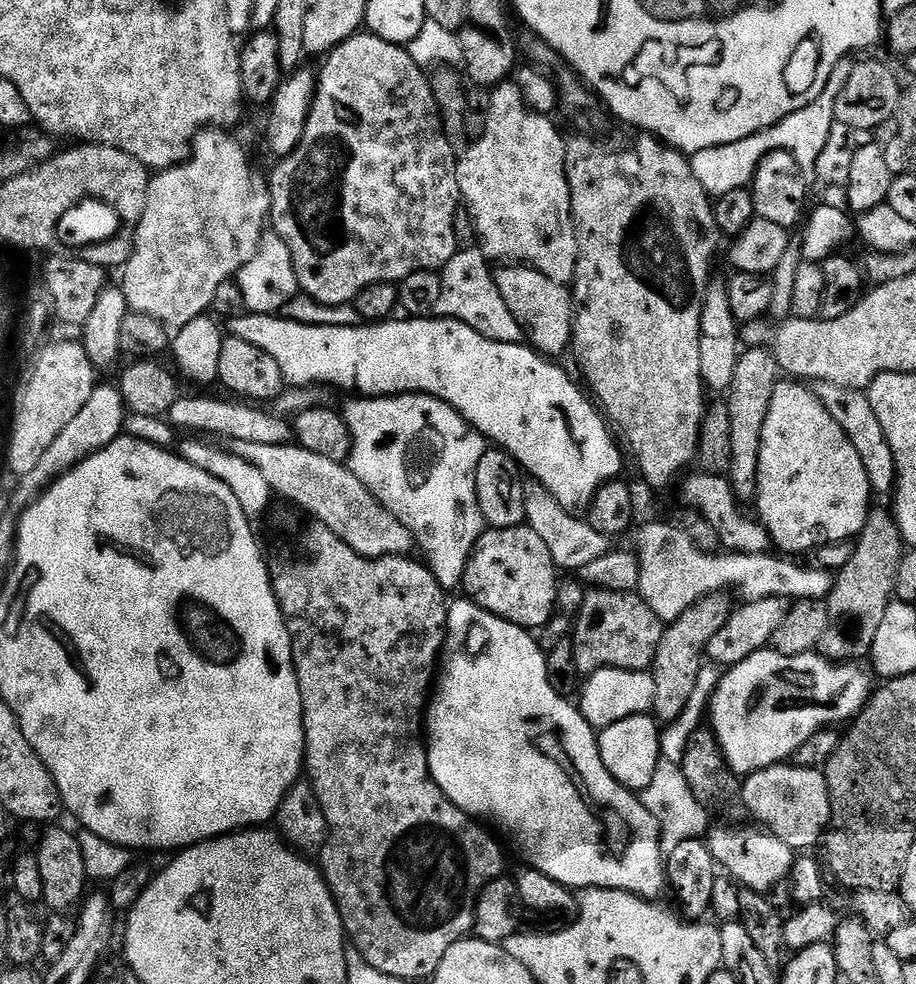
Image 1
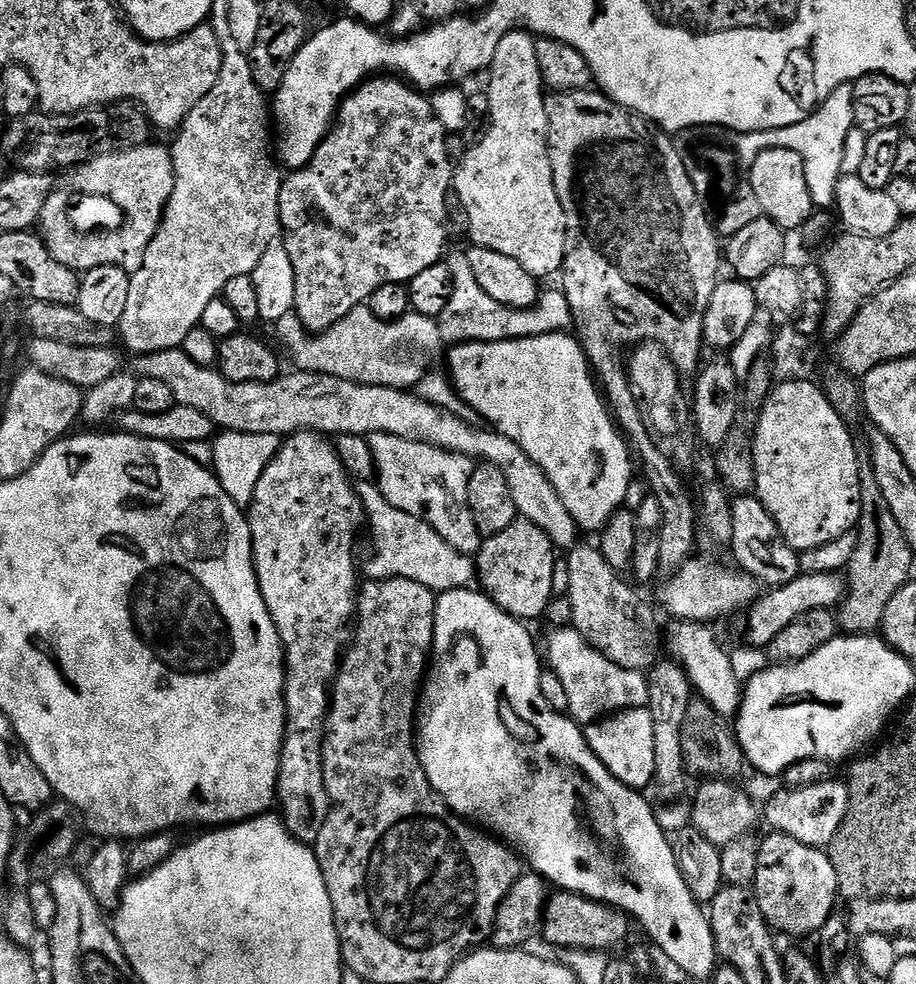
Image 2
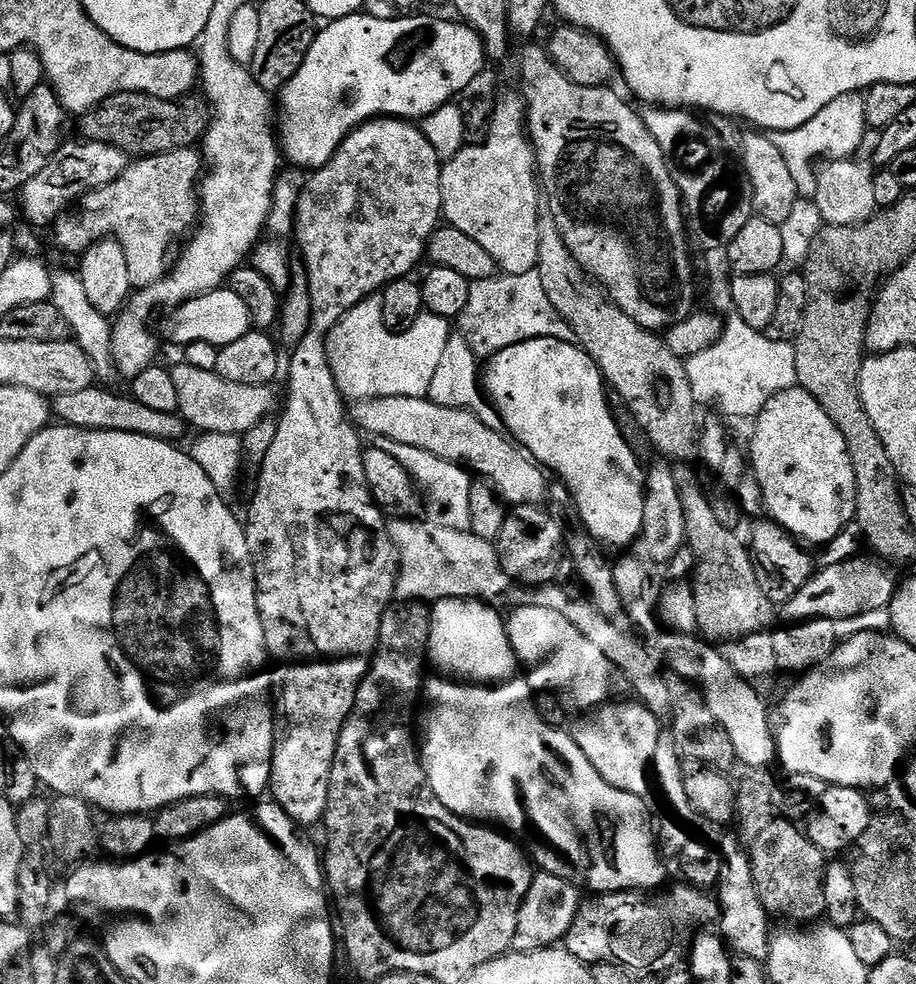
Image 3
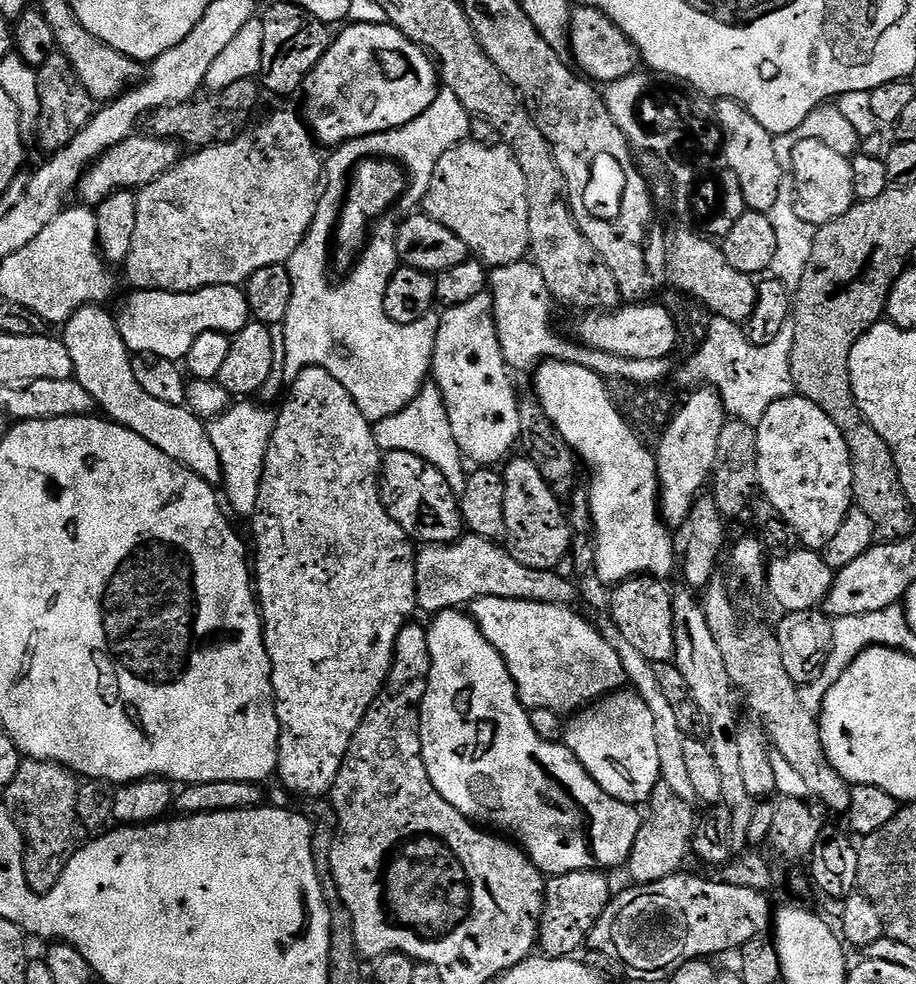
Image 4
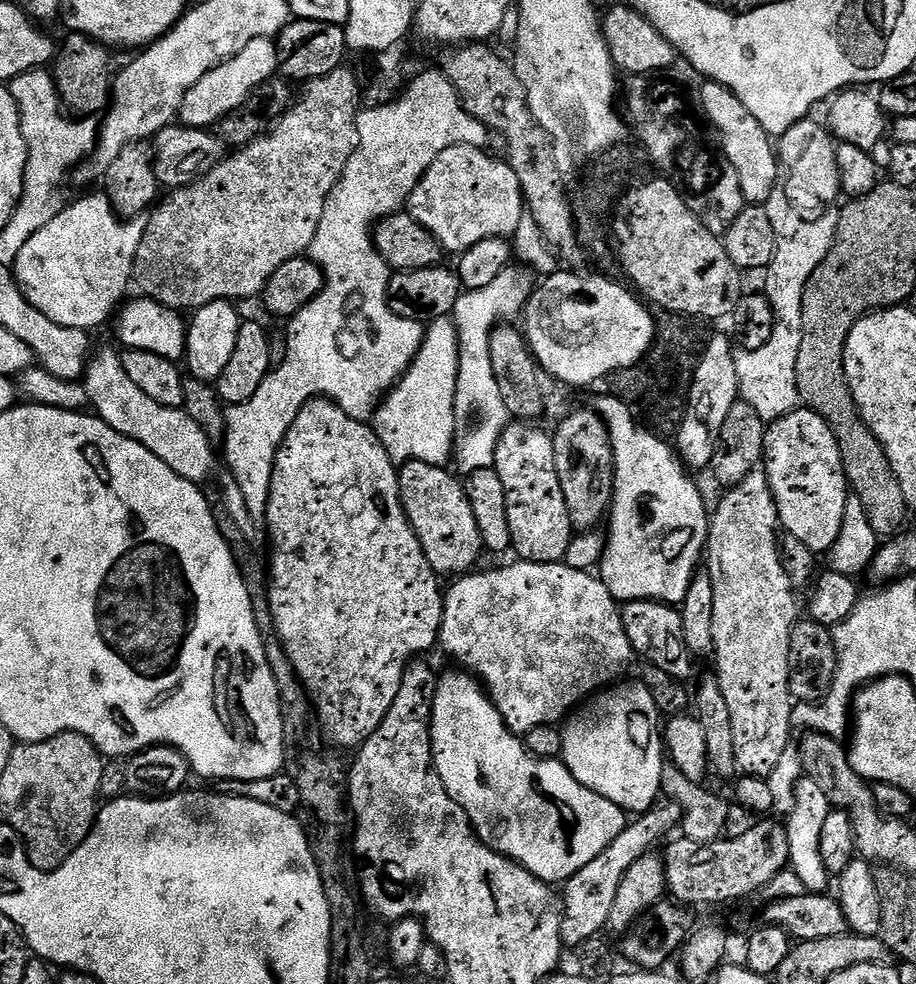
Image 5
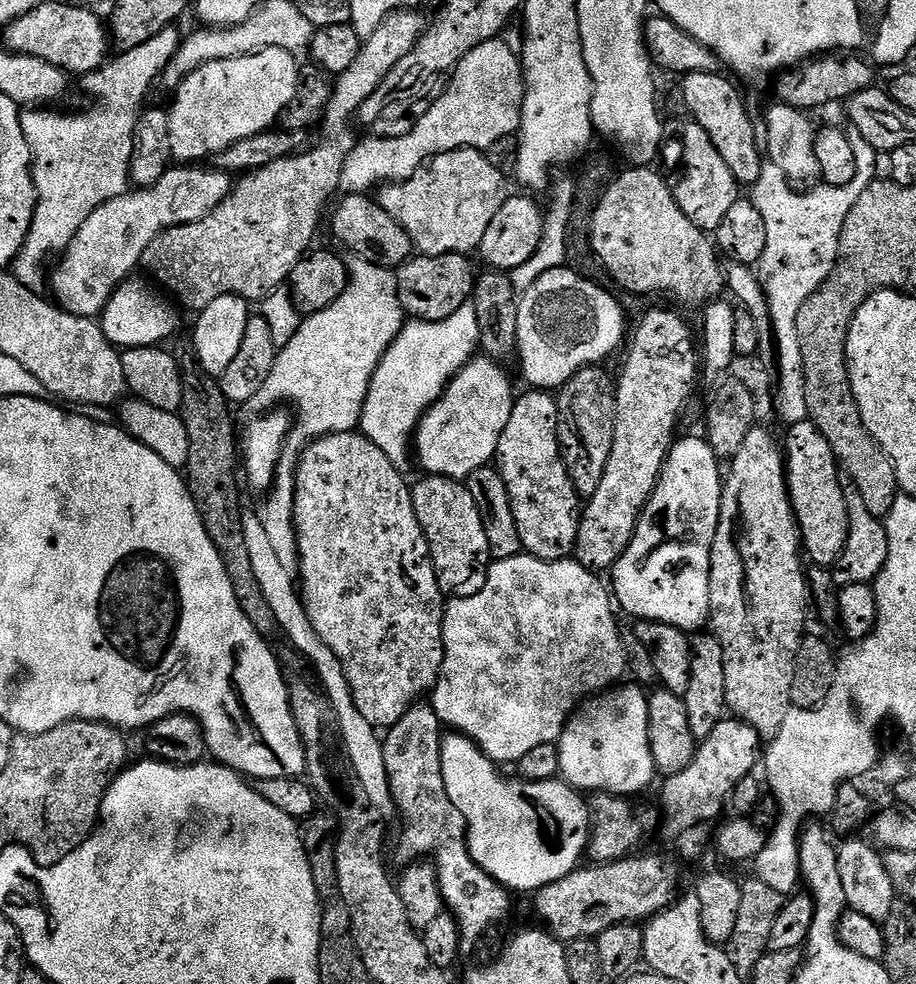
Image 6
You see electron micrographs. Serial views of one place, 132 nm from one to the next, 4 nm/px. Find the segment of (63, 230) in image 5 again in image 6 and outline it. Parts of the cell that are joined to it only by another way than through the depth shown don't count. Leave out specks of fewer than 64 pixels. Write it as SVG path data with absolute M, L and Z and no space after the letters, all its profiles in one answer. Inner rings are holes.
M208 166L169 167L168 171L162 174L162 178L149 188L137 187L123 196L98 206L98 210L94 210L94 214L86 218L86 222L82 224L82 230L74 234L70 246L59 257L60 269L57 270L56 277L53 280L51 277L50 280L50 292L52 288L51 295L55 303L75 316L99 317L118 285L129 279L135 273L132 272L135 268L141 267L146 246L150 246L150 242L154 242L158 234L174 226L186 226L204 220L206 214L213 212L231 194L234 187L233 177L218 167L204 167Z

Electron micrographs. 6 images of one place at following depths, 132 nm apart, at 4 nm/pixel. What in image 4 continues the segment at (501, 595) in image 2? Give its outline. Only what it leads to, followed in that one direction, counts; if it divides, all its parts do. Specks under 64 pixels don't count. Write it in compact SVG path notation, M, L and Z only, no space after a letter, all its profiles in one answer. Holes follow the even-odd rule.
M509 459L507 461L509 464L502 468L504 497L506 498L506 534L504 540L508 553L514 558L518 558L518 562L522 562L522 566L530 566L530 570L550 572L558 566L558 562L564 556L570 553L572 546L571 526L568 524L566 508L561 497L555 496L550 490L550 486L546 486L546 480L542 478L542 474L538 474L538 466L534 466L534 462L530 459L519 459Z

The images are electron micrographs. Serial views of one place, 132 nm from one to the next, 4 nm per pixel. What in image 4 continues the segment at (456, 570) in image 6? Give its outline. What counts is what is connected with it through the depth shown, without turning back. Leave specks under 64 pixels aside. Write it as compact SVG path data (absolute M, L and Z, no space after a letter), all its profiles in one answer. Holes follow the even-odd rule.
M394 450L383 453L380 462L380 501L386 506L390 518L402 526L409 540L417 545L453 544L465 531L464 519L460 516L460 502L457 493L452 491L450 482L430 462L410 454L406 450Z

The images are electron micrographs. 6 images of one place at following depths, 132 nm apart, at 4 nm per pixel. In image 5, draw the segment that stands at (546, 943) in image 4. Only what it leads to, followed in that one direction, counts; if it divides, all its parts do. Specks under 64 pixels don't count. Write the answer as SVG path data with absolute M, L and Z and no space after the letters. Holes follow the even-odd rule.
M660 802L650 811L639 813L594 862L586 862L582 870L575 872L562 888L562 915L560 917L560 942L565 949L579 949L590 938L601 935L608 927L610 909L614 907L614 897L618 894L618 886L622 886L622 878L626 878L626 870L638 862L647 852L653 851L659 840L667 841L668 832L677 831L681 823L682 813L678 805L671 802Z

